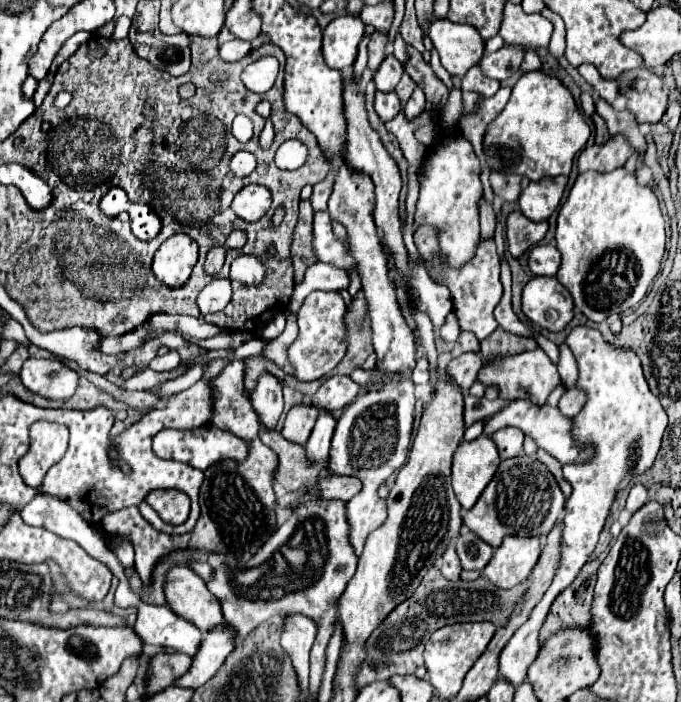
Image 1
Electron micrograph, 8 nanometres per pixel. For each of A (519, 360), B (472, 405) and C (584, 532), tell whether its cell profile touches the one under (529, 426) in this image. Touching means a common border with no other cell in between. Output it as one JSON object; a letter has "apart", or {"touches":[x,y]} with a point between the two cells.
{"A":{"touches":[530,400]},"B":{"touches":[497,411]},"C":{"touches":[579,444]}}

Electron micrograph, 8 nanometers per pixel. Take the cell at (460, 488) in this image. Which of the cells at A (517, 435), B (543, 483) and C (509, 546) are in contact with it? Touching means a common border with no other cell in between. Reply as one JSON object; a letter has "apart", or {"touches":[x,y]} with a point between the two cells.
{"A":{"touches":[496,447]},"B":{"touches":[484,489]},"C":"apart"}

